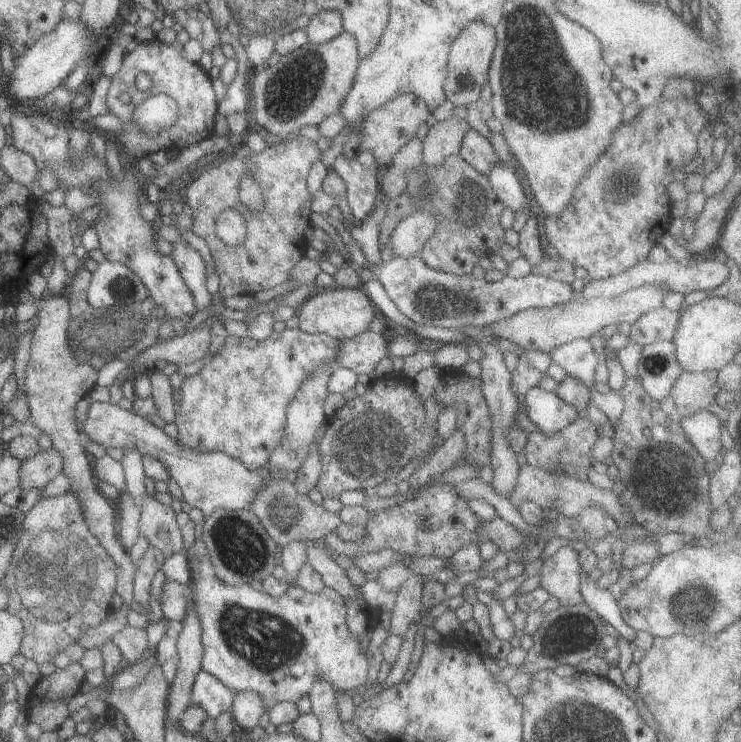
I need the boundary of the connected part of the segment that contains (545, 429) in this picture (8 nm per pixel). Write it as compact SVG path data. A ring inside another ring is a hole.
M538 386L529 388L524 394L524 404L529 420L535 425L535 429L544 435L560 431L577 419L576 408L565 404L553 391L544 391Z

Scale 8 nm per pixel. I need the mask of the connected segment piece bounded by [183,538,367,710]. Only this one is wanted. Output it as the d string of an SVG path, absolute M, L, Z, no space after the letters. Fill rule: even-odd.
M200 538L195 539L183 552L188 558L191 572L191 602L200 622L200 667L223 686L235 692L256 692L267 710L275 703L297 702L301 696L308 694L315 679L323 679L334 691L343 692L364 684L367 678L367 659L360 642L346 629L346 604L334 590L324 586L318 593L308 593L299 587L289 585L281 596L273 598L261 591L252 590L249 584L232 587L219 582L215 578L212 564ZM293 634L297 634L299 640L295 648Z

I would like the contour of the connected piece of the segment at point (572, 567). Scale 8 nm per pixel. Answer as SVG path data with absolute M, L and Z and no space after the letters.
M567 544L560 547L552 556L543 559L539 584L549 595L555 596L559 605L570 607L582 602L578 589L580 565L577 553Z

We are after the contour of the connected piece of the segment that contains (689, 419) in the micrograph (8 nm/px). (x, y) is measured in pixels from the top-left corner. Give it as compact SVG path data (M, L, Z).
M709 409L676 419L687 436L687 440L695 446L695 450L705 460L713 460L717 454L723 452L721 441L719 441L721 440L719 436L721 436L722 426L720 426L717 415Z

